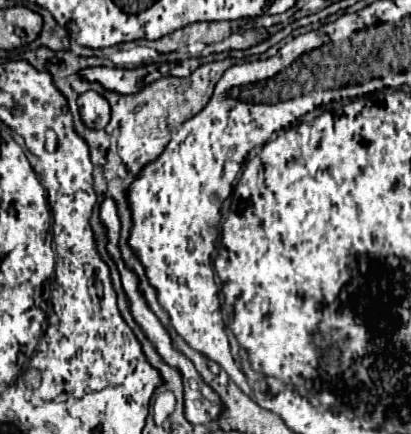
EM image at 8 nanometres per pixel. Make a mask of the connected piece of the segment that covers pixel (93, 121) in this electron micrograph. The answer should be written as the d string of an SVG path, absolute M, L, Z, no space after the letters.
M87 90L77 98L77 104L81 118L89 128L99 130L107 126L111 110L109 110L109 102L101 94L97 94L95 90Z

